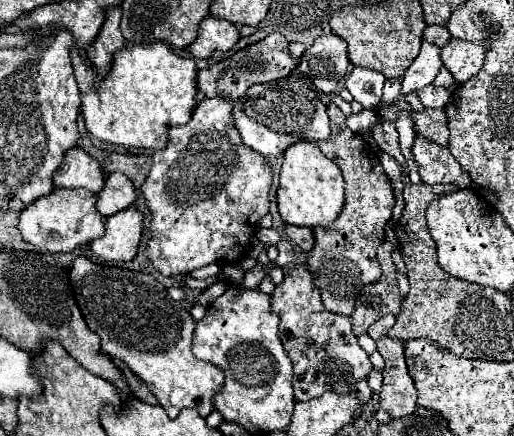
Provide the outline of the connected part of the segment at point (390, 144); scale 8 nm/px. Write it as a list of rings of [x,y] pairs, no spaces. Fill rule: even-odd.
[[[380,121],[378,125],[374,125],[374,127],[372,127],[372,137],[376,139],[376,143],[380,145],[382,151],[390,153],[390,155],[402,165],[402,169],[408,171],[406,161],[404,161],[404,155],[402,155],[400,145],[398,145],[398,131],[396,131],[396,127],[394,127],[392,123]]]

